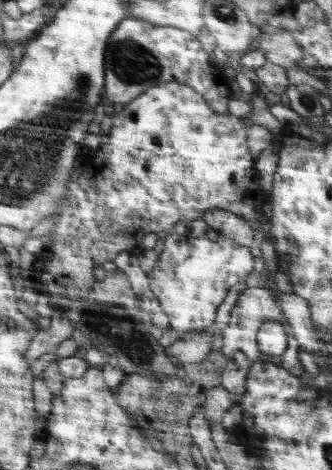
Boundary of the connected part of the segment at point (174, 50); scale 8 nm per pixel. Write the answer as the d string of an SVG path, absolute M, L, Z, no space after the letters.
M127 17L110 36L104 67L107 85L104 94L112 104L131 102L148 88L177 81L199 92L216 113L229 113L227 102L231 92L228 77L203 52L199 40L185 30L173 26L155 26L145 19Z

